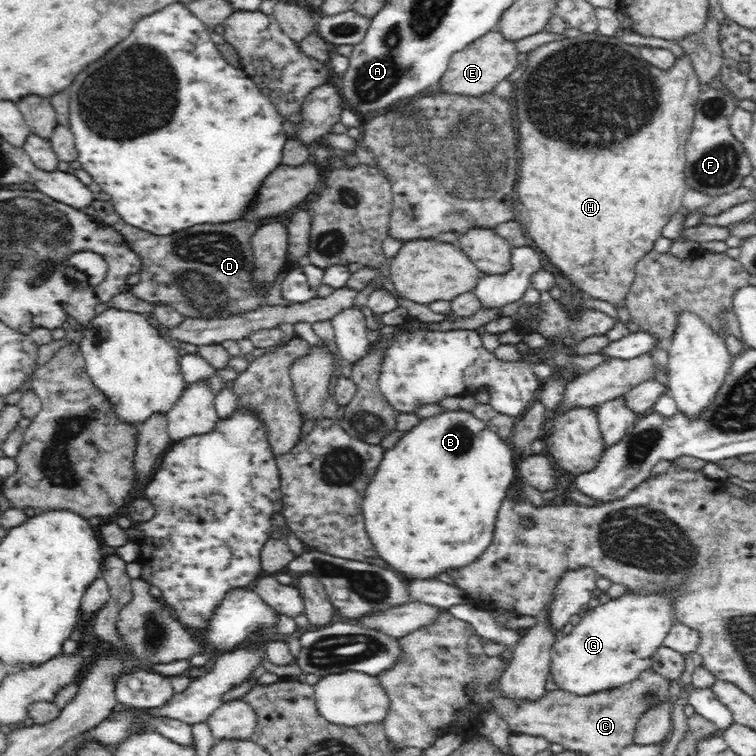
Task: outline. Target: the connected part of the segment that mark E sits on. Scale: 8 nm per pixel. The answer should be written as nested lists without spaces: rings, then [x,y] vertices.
[[[497,27],[454,53],[449,60],[449,67],[438,83],[440,91],[460,95],[484,95],[491,92],[499,82],[516,70],[516,53],[515,41],[503,38],[502,31]]]

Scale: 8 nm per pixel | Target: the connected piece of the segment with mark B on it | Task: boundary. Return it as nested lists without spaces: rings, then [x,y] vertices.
[[[458,410],[458,412],[446,412],[425,420],[421,420],[420,424],[410,432],[404,434],[396,448],[386,450],[382,461],[378,466],[378,472],[374,476],[374,480],[370,482],[370,486],[366,488],[366,496],[362,502],[362,516],[366,520],[365,531],[369,536],[373,548],[376,549],[378,557],[381,558],[382,565],[390,566],[394,573],[398,573],[407,581],[412,580],[436,580],[439,574],[447,570],[460,569],[466,565],[472,565],[490,546],[493,540],[494,527],[497,519],[498,511],[501,503],[508,497],[509,490],[515,484],[517,476],[516,464],[514,464],[514,448],[509,442],[504,442],[494,433],[484,421],[478,420],[478,417],[470,414],[470,411]]]

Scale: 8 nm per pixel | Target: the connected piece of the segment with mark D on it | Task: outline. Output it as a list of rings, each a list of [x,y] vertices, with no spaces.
[[[94,200],[92,202],[94,210],[100,222],[104,226],[116,229],[126,242],[130,244],[130,249],[140,257],[141,266],[138,271],[139,280],[134,285],[130,285],[130,292],[141,301],[171,306],[177,309],[185,317],[205,319],[205,318],[225,318],[226,315],[242,314],[242,312],[256,310],[260,307],[260,298],[250,292],[250,286],[246,280],[252,280],[254,272],[254,256],[252,249],[252,236],[257,231],[258,226],[250,220],[240,220],[232,224],[220,224],[220,226],[194,226],[186,228],[182,232],[176,232],[172,236],[158,236],[151,232],[140,230],[129,226],[122,220],[115,211],[111,201]]]

